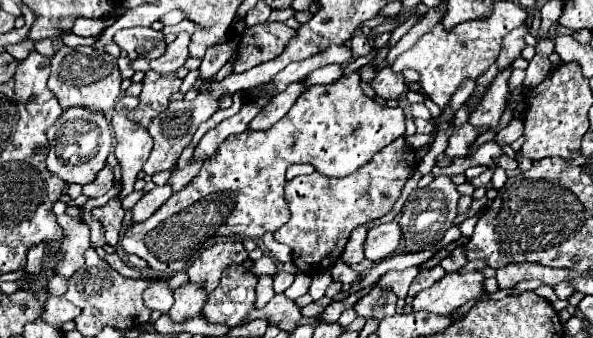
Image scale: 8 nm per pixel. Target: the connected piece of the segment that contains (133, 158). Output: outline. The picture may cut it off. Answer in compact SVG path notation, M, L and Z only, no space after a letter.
M121 96L115 104L113 110L113 130L115 130L115 156L121 164L121 180L123 180L123 188L119 192L119 200L123 200L125 196L129 196L133 192L133 184L137 180L139 170L143 168L145 160L149 158L149 152L153 148L153 138L151 134L143 128L137 126L135 122L131 122L127 118L127 114L137 106L137 98L133 96Z

